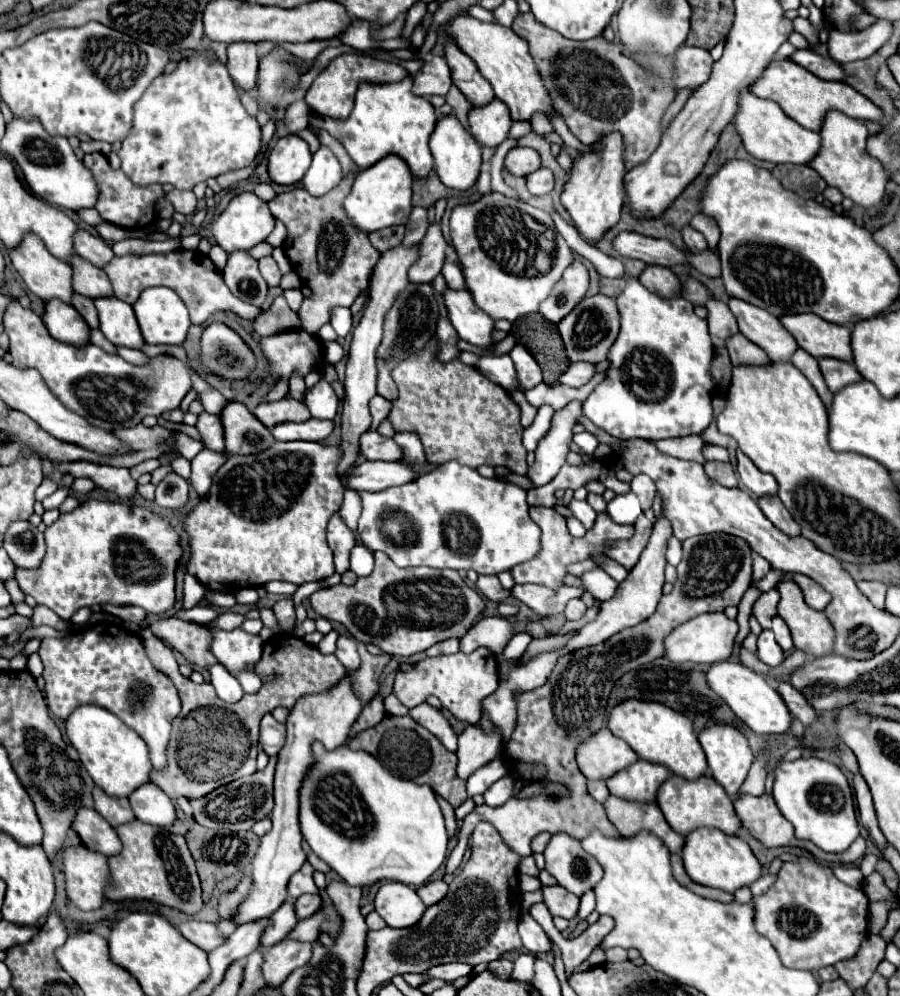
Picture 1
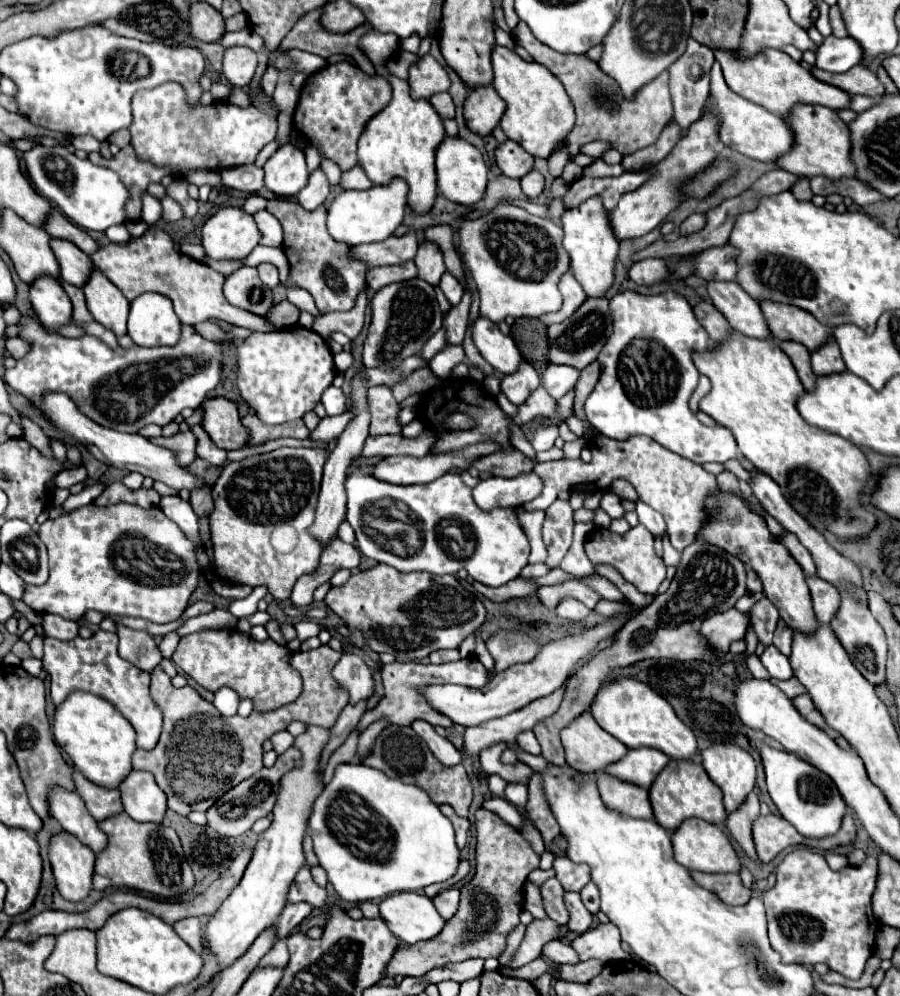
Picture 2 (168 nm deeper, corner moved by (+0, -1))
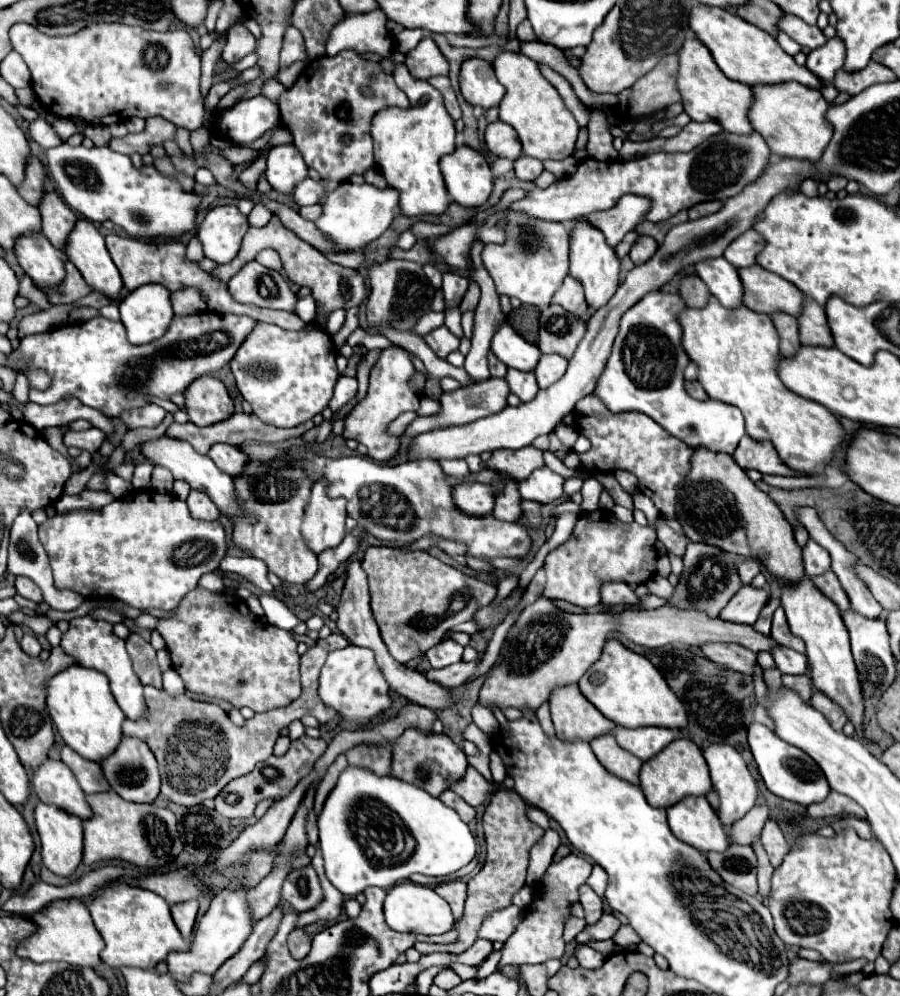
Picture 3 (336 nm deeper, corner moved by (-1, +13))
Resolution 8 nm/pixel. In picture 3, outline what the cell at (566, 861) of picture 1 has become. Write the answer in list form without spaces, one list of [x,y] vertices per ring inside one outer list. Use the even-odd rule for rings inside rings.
[[[569,853],[563,857],[559,863],[551,863],[547,873],[543,875],[537,891],[535,891],[535,901],[529,907],[531,913],[525,913],[525,923],[517,927],[517,931],[505,941],[503,945],[503,957],[499,961],[501,965],[523,965],[523,963],[545,963],[549,959],[559,959],[565,949],[563,941],[563,921],[569,917],[569,903],[579,901],[577,889],[581,883],[587,881],[591,875],[593,863],[589,863],[583,855],[579,853]]]

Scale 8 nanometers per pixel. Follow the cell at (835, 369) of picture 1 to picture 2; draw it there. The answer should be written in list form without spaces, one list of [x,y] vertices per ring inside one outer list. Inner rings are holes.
[[[832,337],[824,345],[820,345],[820,349],[810,353],[810,363],[812,363],[812,371],[816,375],[842,373],[846,369],[842,355],[840,355],[840,349],[836,347],[836,341]]]

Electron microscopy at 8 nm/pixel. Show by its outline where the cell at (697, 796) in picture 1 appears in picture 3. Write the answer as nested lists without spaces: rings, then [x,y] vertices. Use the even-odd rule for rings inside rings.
[[[675,739],[669,747],[665,747],[657,757],[649,763],[643,763],[641,769],[641,789],[651,807],[671,807],[683,797],[705,797],[713,785],[707,769],[707,761],[701,749],[689,739]]]

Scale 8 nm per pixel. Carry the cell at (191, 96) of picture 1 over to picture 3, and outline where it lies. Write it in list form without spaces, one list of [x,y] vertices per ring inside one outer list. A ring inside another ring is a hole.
[[[257,95],[251,99],[241,99],[229,109],[215,111],[213,131],[219,133],[219,137],[229,137],[231,143],[251,145],[267,129],[271,129],[277,119],[277,105],[267,97]]]

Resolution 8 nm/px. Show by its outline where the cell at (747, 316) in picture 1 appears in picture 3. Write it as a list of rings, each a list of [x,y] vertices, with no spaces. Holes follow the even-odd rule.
[[[717,257],[713,261],[699,261],[695,265],[697,275],[703,279],[703,283],[709,287],[709,291],[721,301],[727,309],[743,307],[743,283],[737,275],[737,269],[729,265],[723,257]]]

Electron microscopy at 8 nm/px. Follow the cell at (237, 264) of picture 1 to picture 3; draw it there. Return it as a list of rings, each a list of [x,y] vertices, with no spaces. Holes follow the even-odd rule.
[[[249,261],[229,279],[229,291],[239,303],[251,303],[269,309],[295,311],[297,295],[289,289],[287,281],[273,269]]]

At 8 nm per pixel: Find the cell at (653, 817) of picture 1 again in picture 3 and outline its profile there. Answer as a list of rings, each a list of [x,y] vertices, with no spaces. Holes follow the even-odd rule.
[[[613,735],[593,739],[591,749],[593,749],[595,757],[599,759],[599,763],[611,775],[615,775],[631,785],[639,785],[639,773],[641,773],[643,761],[637,761],[637,757],[633,757],[631,753],[621,751]]]

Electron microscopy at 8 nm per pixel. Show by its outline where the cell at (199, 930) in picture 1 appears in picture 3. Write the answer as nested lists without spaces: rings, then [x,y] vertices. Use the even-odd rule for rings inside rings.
[[[187,901],[187,903],[173,905],[171,907],[173,921],[175,921],[177,929],[181,931],[181,935],[187,937],[187,939],[191,939],[191,935],[193,935],[193,925],[195,925],[197,909],[199,909],[199,903],[197,901]]]

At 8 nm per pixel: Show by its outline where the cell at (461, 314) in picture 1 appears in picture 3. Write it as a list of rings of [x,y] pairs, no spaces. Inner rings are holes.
[[[503,321],[497,325],[495,335],[491,339],[491,351],[507,365],[519,371],[533,371],[537,361],[541,359],[541,351],[537,345],[527,343],[511,325]]]

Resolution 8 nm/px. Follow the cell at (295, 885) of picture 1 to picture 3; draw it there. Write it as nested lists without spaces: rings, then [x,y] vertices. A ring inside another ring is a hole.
[[[313,865],[291,871],[287,875],[287,881],[283,883],[281,893],[295,911],[309,911],[319,905],[323,899],[323,889]]]

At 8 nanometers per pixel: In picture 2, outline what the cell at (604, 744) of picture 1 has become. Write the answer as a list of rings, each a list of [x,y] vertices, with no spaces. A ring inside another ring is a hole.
[[[588,711],[560,731],[560,741],[566,751],[566,763],[580,773],[602,771],[628,751],[624,743],[600,729]]]

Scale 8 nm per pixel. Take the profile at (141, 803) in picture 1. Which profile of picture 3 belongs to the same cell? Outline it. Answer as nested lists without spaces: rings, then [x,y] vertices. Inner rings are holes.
[[[123,737],[121,745],[117,747],[117,753],[113,753],[105,761],[101,761],[101,767],[103,767],[107,781],[111,783],[111,789],[115,793],[119,793],[125,801],[153,803],[155,797],[159,795],[161,781],[159,781],[157,761],[155,761],[151,749],[143,741],[137,741],[133,737]]]

